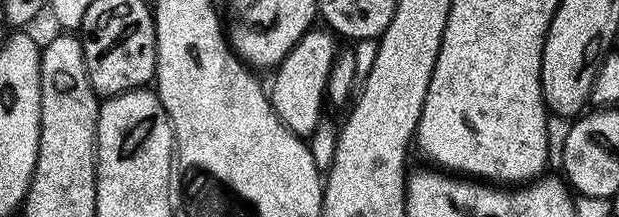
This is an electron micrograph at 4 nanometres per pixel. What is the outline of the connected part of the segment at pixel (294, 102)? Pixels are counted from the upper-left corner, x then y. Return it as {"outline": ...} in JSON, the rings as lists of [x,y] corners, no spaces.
{"outline":[[[313,27],[302,35],[302,39],[298,39],[296,46],[276,66],[276,78],[273,79],[272,85],[270,84],[272,109],[278,119],[282,119],[282,123],[286,123],[290,131],[294,131],[294,135],[308,139],[319,127],[320,112],[326,109],[330,67],[337,52],[337,38],[327,28]]]}

